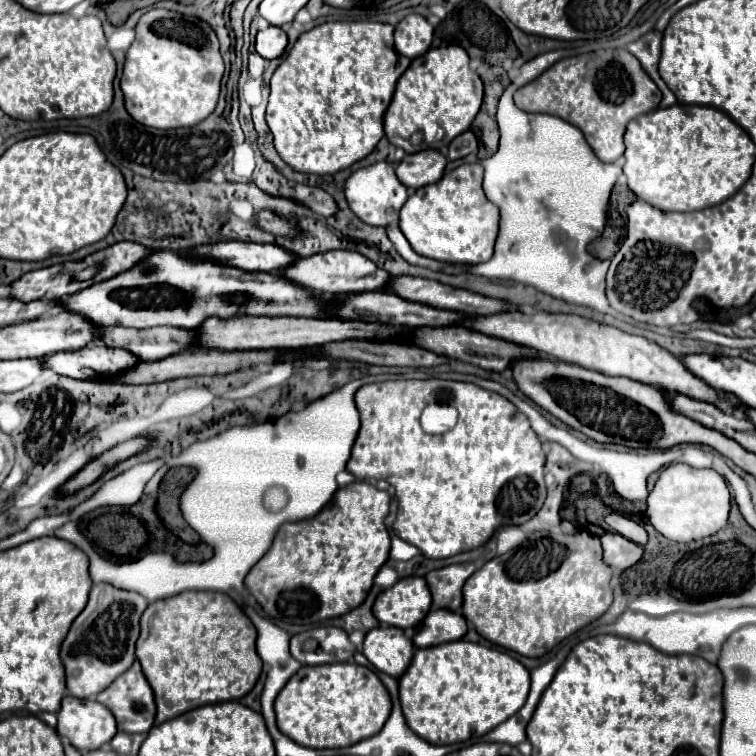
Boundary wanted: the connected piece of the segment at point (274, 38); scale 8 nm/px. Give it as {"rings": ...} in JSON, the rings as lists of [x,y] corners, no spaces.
{"rings":[[[270,26],[256,34],[256,52],[266,60],[280,58],[286,50],[286,44],[288,44],[288,38],[282,28]]]}

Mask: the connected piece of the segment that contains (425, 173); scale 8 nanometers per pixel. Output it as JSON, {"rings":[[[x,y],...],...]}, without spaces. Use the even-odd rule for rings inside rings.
{"rings":[[[422,150],[416,154],[406,154],[396,166],[396,176],[408,188],[420,188],[424,184],[436,182],[446,166],[446,158],[438,150]]]}

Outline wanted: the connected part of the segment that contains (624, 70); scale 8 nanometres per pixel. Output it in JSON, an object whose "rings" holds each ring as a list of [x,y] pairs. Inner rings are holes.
{"rings":[[[624,48],[562,58],[514,94],[514,102],[520,110],[552,114],[580,128],[602,162],[614,162],[624,154],[622,138],[628,122],[640,114],[656,110],[660,100],[662,92],[658,86],[640,66],[638,58]]]}

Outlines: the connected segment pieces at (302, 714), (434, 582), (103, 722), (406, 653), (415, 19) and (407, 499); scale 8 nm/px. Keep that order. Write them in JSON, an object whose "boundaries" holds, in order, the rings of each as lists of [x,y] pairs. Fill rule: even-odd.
{"boundaries":[[[[355,662],[302,666],[274,702],[282,734],[306,748],[344,748],[374,736],[388,720],[392,702],[378,676]]],[[[450,564],[426,574],[432,604],[458,612],[462,606],[462,586],[474,574],[474,564]]],[[[64,696],[56,716],[58,734],[68,738],[70,744],[78,750],[98,750],[100,746],[108,744],[118,732],[110,710],[96,700]]],[[[378,626],[366,634],[362,654],[374,668],[398,678],[408,668],[414,646],[412,640],[404,636],[404,630],[392,626]]],[[[408,14],[394,32],[394,40],[396,40],[396,50],[404,56],[418,58],[422,56],[434,38],[434,28],[428,24],[428,20],[420,14]]],[[[388,380],[388,382],[380,382],[380,384],[366,384],[356,392],[356,406],[360,412],[360,432],[358,438],[354,442],[352,448],[352,458],[346,464],[346,470],[352,472],[358,480],[366,480],[366,478],[376,478],[376,480],[386,480],[390,486],[394,486],[396,490],[396,498],[398,498],[398,512],[396,512],[396,520],[394,520],[394,532],[396,536],[400,536],[404,542],[414,544],[426,558],[448,558],[460,552],[468,552],[474,550],[478,546],[482,546],[500,526],[508,526],[508,524],[524,524],[528,522],[544,504],[546,500],[546,486],[544,486],[544,450],[542,444],[538,440],[538,436],[534,434],[534,430],[528,426],[528,418],[524,418],[524,414],[520,414],[520,410],[516,410],[516,406],[512,406],[512,402],[508,402],[504,396],[484,390],[476,384],[470,382],[454,382],[454,380]],[[432,402],[444,402],[444,404],[452,404],[460,416],[458,416],[458,424],[446,432],[446,434],[426,434],[420,428],[420,412],[424,410],[426,404]]]]}

